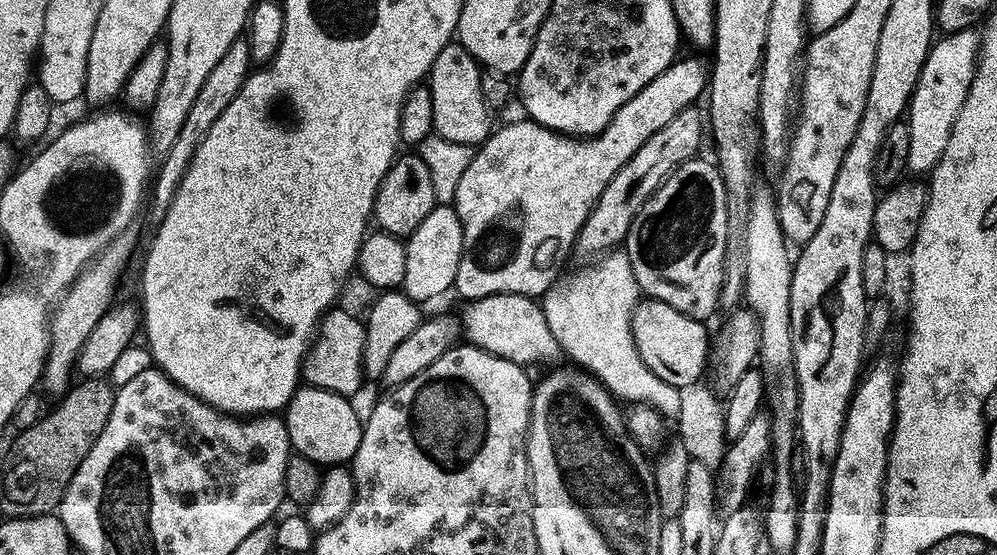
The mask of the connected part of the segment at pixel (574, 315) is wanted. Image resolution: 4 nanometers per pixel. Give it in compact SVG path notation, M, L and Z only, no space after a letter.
M612 250L601 255L596 261L597 264L592 264L589 268L578 269L569 278L568 284L553 283L544 293L542 307L546 322L550 326L550 334L554 334L554 338L565 353L569 352L582 367L589 368L618 399L647 404L648 407L655 408L664 418L669 416L676 418L679 414L680 389L674 384L662 382L662 378L658 378L658 374L654 374L654 370L650 370L646 362L642 362L634 346L632 314L636 311L642 293L634 278L628 253L623 250Z

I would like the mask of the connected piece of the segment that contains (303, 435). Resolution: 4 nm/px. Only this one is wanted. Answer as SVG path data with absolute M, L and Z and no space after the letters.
M315 386L297 387L296 393L292 395L292 401L282 412L282 419L288 431L288 441L291 442L293 449L319 466L347 465L356 455L364 433L361 417L360 420L356 417L352 403L349 397L338 392L327 392L326 389Z

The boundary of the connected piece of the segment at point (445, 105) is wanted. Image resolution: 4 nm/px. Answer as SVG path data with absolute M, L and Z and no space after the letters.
M449 42L442 50L442 54L438 54L438 58L434 58L430 73L430 87L432 105L434 106L432 126L435 135L452 143L473 146L479 146L488 139L490 135L490 127L488 128L490 109L484 103L480 89L480 73L481 69L473 60L472 55L456 42Z

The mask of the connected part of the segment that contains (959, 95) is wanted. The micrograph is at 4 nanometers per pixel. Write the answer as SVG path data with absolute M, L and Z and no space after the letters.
M975 27L968 28L961 32L941 35L928 51L928 57L906 109L906 123L910 134L907 166L909 173L931 173L942 158L954 122L966 102L972 80L976 77L981 39L981 33Z

